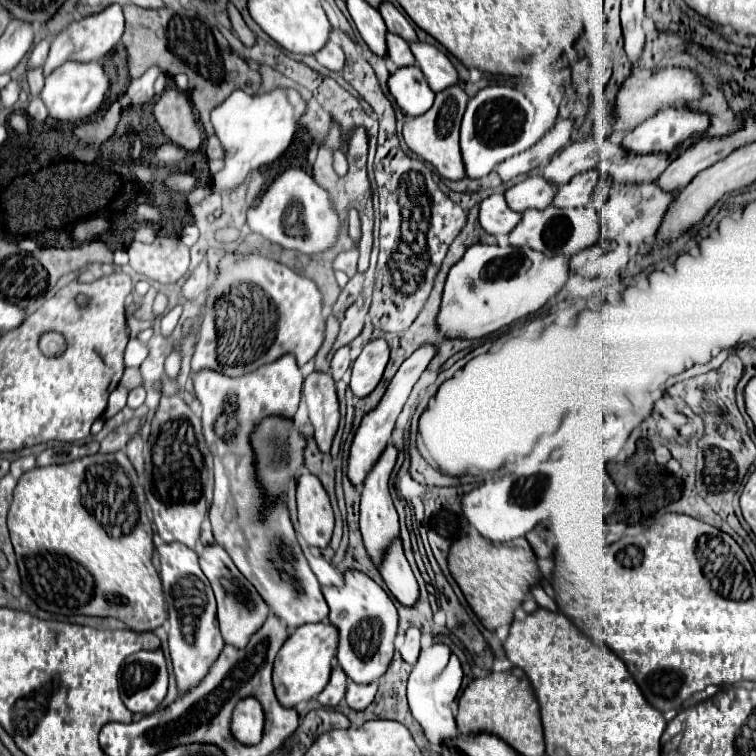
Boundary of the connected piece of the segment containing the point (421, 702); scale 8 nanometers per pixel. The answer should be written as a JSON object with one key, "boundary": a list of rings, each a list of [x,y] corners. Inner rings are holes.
{"boundary":[[[433,644],[431,648],[423,648],[417,664],[413,666],[413,670],[409,674],[409,682],[407,682],[409,708],[411,708],[413,718],[425,730],[427,740],[431,744],[441,744],[445,738],[457,736],[455,718],[449,710],[449,704],[455,700],[455,696],[461,688],[461,678],[463,678],[461,662],[445,644]]]}

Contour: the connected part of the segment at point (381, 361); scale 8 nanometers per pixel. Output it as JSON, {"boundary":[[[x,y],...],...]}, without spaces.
{"boundary":[[[383,338],[371,340],[353,364],[351,390],[357,398],[365,398],[379,384],[389,360],[389,346]]]}

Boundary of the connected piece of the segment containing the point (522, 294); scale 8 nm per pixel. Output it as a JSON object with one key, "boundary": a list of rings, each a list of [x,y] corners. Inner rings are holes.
{"boundary":[[[471,246],[447,274],[437,314],[437,330],[443,338],[475,340],[537,312],[571,276],[567,262],[569,258],[543,258],[543,254],[535,254],[535,250],[527,248]]]}

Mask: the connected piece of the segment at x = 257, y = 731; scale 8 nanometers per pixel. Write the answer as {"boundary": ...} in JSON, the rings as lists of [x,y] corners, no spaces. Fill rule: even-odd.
{"boundary":[[[243,698],[237,702],[231,718],[231,734],[247,744],[253,746],[263,736],[263,708],[257,698]]]}

